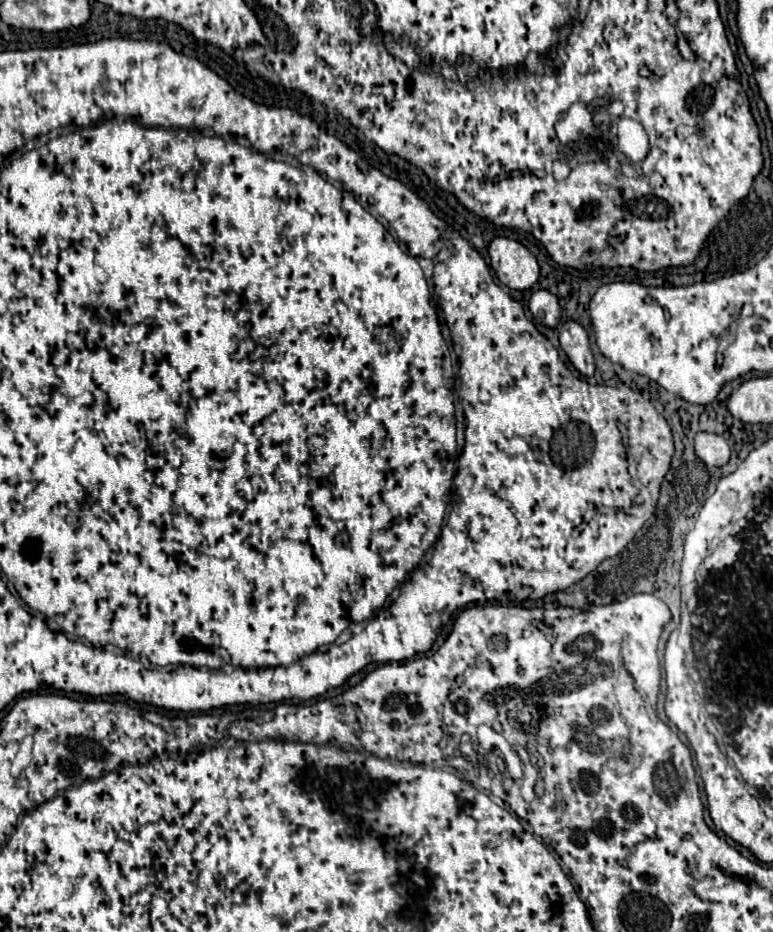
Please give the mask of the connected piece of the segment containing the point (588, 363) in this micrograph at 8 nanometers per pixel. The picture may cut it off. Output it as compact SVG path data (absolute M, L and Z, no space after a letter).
M563 322L559 326L559 342L575 370L579 370L583 376L591 378L595 372L595 360L589 348L589 336L585 328L577 322Z

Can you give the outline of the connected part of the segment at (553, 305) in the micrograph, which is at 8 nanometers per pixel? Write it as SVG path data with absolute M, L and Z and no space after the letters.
M549 290L533 292L533 296L529 300L529 310L531 310L535 322L539 322L547 328L555 328L561 320L561 306L557 302L557 296L551 294Z

